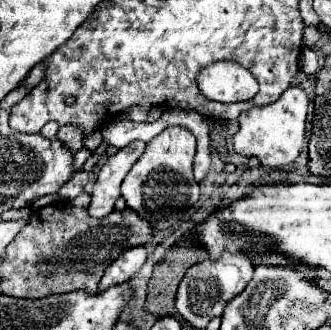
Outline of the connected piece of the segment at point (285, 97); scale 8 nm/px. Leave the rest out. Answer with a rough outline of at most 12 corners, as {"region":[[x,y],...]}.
{"region":[[290,85],[278,101],[238,117],[234,151],[290,165],[304,145],[308,97]]}

